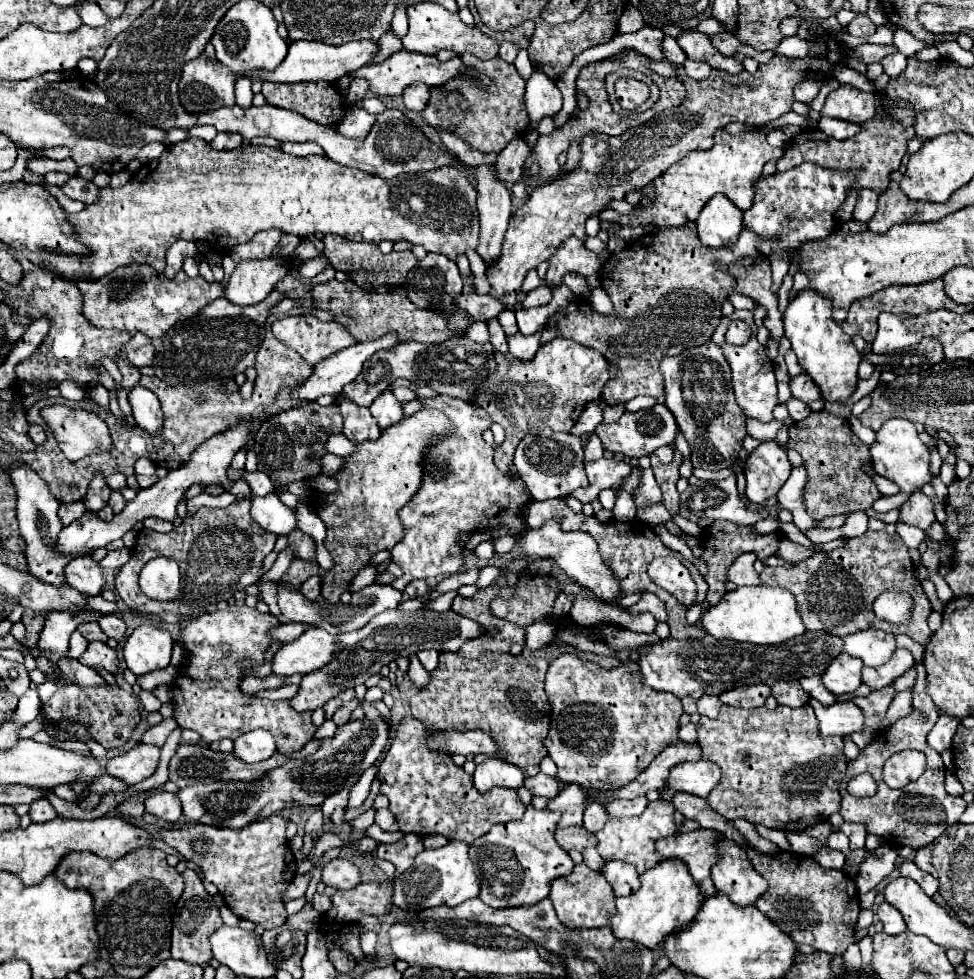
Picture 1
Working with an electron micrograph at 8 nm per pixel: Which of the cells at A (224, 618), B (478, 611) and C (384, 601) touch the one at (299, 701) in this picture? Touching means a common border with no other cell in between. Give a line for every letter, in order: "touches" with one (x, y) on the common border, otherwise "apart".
A: touches (296, 710)
B: touches (467, 639)
C: touches (368, 620)

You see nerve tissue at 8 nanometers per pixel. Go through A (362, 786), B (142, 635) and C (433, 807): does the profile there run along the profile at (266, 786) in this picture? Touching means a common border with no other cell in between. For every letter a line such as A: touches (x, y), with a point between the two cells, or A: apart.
A: touches (363, 773)
B: apart
C: touches (386, 749)

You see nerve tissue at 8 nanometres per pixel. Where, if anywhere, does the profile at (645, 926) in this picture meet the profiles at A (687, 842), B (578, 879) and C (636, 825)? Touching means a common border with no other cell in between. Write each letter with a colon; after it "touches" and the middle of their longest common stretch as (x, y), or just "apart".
A: touches (686, 867)
B: touches (612, 912)
C: touches (650, 867)

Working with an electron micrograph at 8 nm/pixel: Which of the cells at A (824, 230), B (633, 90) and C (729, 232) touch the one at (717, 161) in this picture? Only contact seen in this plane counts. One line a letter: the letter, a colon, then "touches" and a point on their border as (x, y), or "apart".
A: touches (754, 194)
B: apart
C: touches (726, 197)

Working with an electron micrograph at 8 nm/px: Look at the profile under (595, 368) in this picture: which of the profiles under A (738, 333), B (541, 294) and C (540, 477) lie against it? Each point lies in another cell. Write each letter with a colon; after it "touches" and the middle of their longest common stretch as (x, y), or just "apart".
A: apart
B: apart
C: touches (535, 431)

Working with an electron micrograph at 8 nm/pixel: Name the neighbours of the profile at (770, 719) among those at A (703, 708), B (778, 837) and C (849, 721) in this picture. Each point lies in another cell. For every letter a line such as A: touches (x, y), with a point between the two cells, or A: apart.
A: touches (716, 716)
B: touches (770, 827)
C: touches (818, 726)

